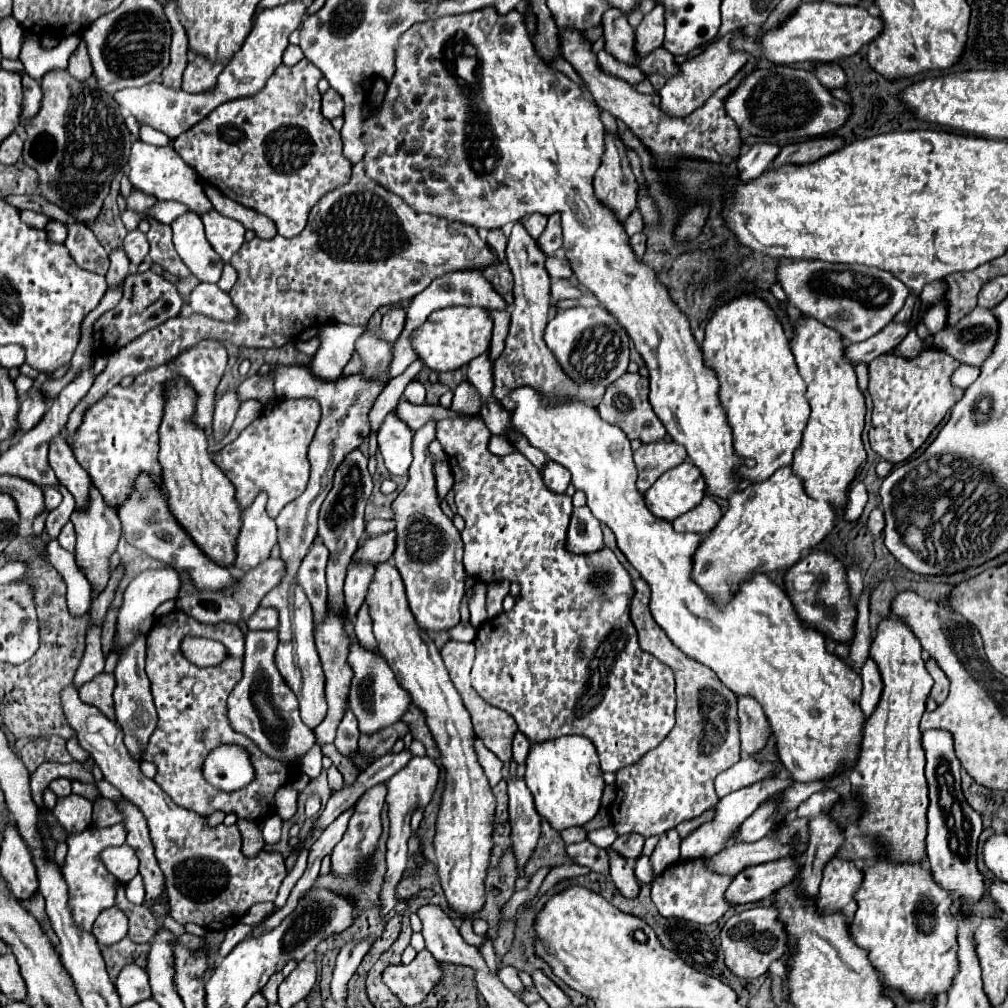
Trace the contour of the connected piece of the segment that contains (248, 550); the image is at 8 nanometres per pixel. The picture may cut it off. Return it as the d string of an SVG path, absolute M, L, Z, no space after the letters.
M259 494L255 502L243 510L243 528L237 540L235 568L249 570L269 558L271 548L277 544L277 526L265 512L267 496Z

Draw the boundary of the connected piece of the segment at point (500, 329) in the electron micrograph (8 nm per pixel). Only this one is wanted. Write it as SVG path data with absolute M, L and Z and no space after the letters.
M491 311L491 318L494 321L492 340L489 348L489 356L492 361L497 359L505 347L505 339L508 335L509 326L511 322L511 312L505 311Z

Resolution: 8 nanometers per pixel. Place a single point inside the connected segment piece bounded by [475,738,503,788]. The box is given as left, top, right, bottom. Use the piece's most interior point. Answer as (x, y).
(493, 768)

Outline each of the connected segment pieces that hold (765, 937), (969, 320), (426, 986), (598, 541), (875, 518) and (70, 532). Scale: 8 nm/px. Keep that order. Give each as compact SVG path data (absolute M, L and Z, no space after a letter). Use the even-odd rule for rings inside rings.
M757 906L731 916L721 930L721 950L725 952L727 968L739 978L759 978L769 970L769 964L779 960L787 950L787 932L773 906Z
M975 306L957 324L945 326L941 332L937 332L933 336L933 346L939 350L943 348L961 364L981 366L987 354L991 354L995 338L997 338L995 316L991 314L991 310Z
M421 950L409 966L389 966L383 972L383 982L405 1006L419 1004L439 984L439 978L441 968L427 950Z
M587 506L573 510L571 522L567 528L565 548L571 554L593 554L603 548L601 524L591 514L591 510L587 510Z
M875 508L875 510L871 512L871 516L869 516L867 528L869 528L869 530L873 530L873 536L877 538L877 536L881 534L883 526L885 526L885 522L883 522L883 512L881 512L881 508Z
M67 522L67 524L63 526L61 534L57 536L57 542L61 544L61 548L65 548L65 550L69 550L69 552L75 550L75 530L73 530L73 524L71 524L71 522Z

